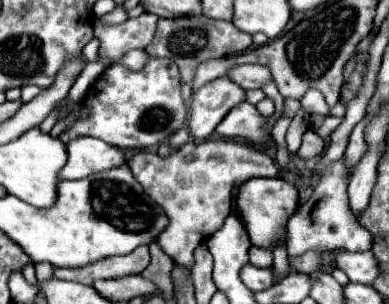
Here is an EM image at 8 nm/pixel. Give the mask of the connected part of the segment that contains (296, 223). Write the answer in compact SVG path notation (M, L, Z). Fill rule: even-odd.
M345 157L335 163L329 163L325 171L321 171L321 179L313 189L313 195L307 203L299 207L299 211L289 219L287 225L287 253L297 257L305 251L329 253L329 251L369 251L371 249L371 233L353 219L347 201L347 185L349 185L349 167L345 165Z

